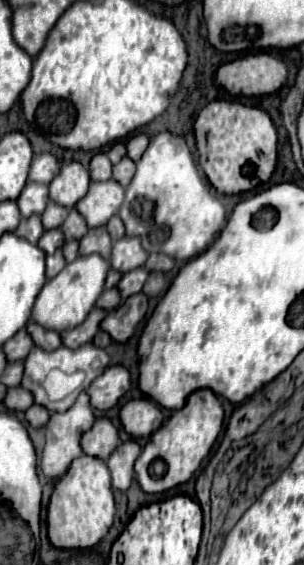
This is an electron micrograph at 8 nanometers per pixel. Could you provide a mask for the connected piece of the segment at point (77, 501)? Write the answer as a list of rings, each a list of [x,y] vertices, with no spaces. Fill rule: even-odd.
[[[89,455],[77,457],[69,471],[55,485],[47,511],[49,539],[59,549],[85,549],[97,545],[113,525],[115,501],[111,493],[109,469],[101,459]]]

